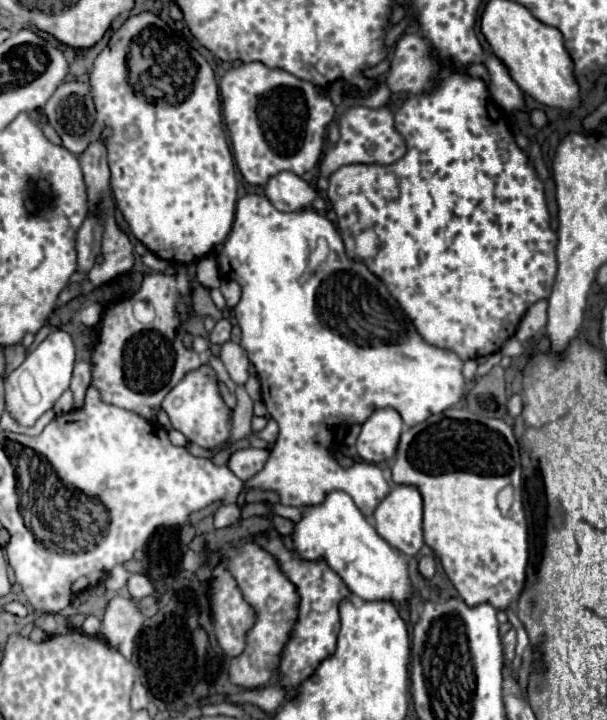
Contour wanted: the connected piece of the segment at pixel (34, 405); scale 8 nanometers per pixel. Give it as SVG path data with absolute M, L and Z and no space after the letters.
M53 330L35 350L27 354L23 364L5 378L5 410L21 426L33 426L57 398L69 388L75 364L75 344L65 330Z

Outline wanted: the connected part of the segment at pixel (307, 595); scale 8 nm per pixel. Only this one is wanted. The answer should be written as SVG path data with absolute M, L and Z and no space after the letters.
M259 536L255 540L279 560L281 570L297 586L299 596L301 596L299 620L293 628L289 644L283 650L283 656L281 656L281 674L283 674L283 678L279 680L279 684L285 684L285 690L289 692L287 698L291 698L291 692L297 690L297 686L317 670L321 660L325 660L333 654L333 648L335 648L335 642L337 642L337 632L339 632L337 604L345 596L349 596L349 588L343 584L343 580L323 560L307 562L297 552L285 550L283 542L275 540L275 538Z

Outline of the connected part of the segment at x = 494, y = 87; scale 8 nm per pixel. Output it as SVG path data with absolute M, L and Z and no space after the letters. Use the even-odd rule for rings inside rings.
M489 56L485 60L485 68L489 72L489 90L493 100L497 100L497 104L505 110L505 112L513 112L513 110L523 110L525 102L523 102L523 92L521 88L515 84L515 80L511 78L507 66L497 58L497 56Z

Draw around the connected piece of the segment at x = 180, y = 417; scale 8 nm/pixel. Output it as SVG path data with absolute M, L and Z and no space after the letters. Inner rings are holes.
M201 366L197 372L189 372L181 384L177 384L163 400L161 408L167 412L175 430L185 434L185 438L205 450L211 450L229 438L231 420L229 408L221 400L221 392L217 386L217 376L211 366Z

